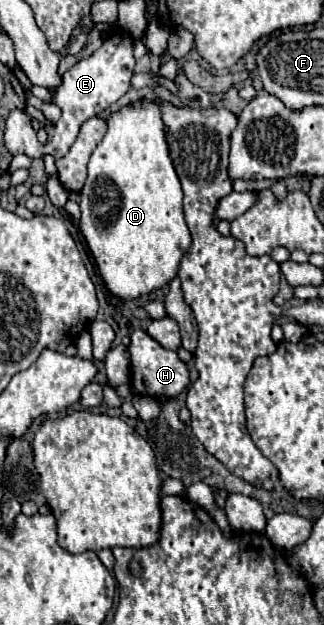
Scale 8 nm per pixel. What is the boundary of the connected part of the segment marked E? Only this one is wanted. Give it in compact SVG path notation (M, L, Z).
M116 32L104 40L104 44L88 58L74 64L62 76L62 84L54 94L54 102L62 108L62 118L54 124L54 136L46 142L46 154L52 154L56 160L66 156L74 144L80 126L94 118L106 116L110 104L118 102L130 88L130 78L134 74L134 56L132 56L132 38L126 32Z

